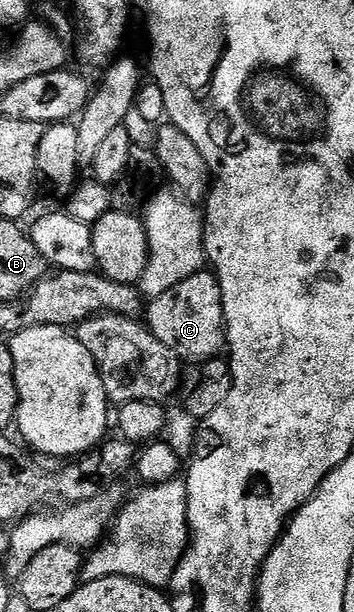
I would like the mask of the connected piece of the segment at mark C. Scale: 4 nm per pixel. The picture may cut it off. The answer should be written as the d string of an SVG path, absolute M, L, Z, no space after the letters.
M209 269L197 271L162 296L153 297L143 319L151 334L160 343L167 345L167 349L171 349L171 353L175 353L178 359L189 365L218 358L226 346L223 295L217 276Z

